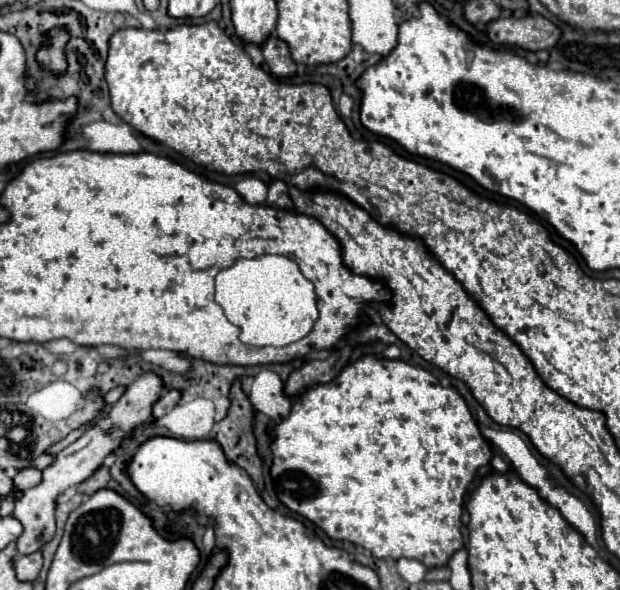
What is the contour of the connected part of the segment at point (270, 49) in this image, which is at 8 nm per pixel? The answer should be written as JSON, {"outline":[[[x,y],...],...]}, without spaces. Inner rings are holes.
{"outline":[[[270,35],[262,43],[262,51],[264,51],[264,61],[274,77],[290,77],[296,73],[296,63],[290,57],[288,43],[282,41],[280,37]]]}

